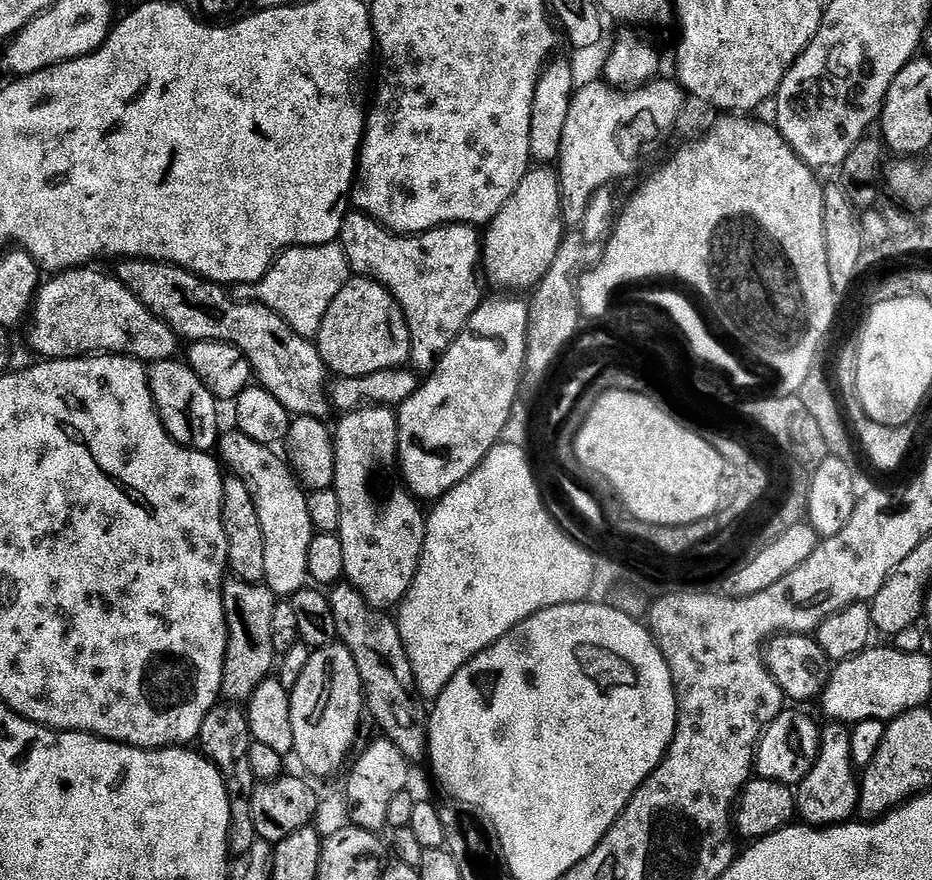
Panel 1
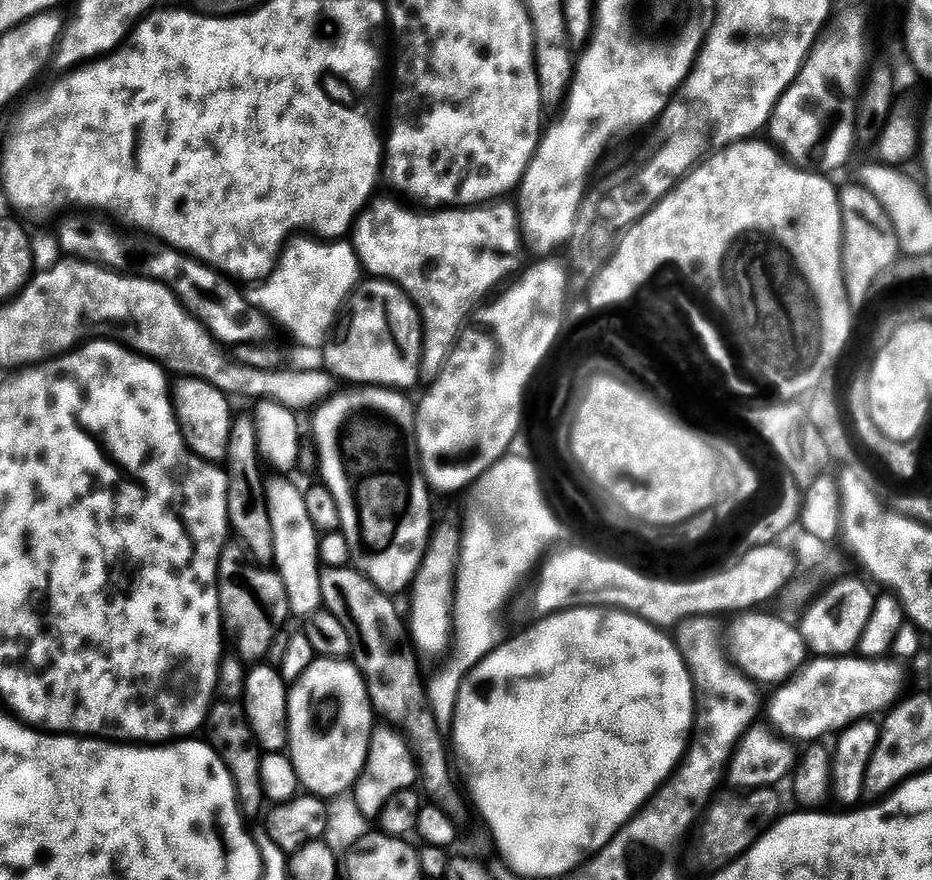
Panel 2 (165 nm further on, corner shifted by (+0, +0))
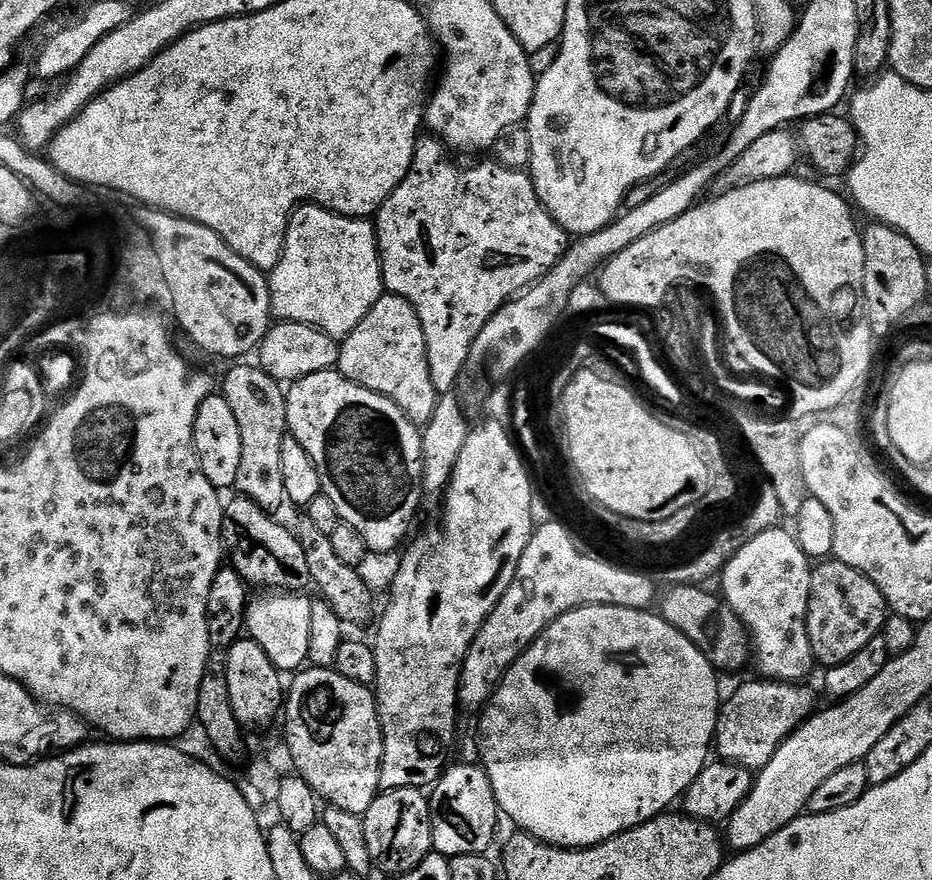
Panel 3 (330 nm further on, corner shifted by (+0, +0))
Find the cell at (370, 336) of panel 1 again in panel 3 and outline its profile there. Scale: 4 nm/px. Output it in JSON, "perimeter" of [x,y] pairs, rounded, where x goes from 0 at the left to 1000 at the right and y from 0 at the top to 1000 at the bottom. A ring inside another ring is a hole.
{"perimeter":[[[413,334],[380,370],[380,375],[364,392],[365,409],[363,422],[376,434],[388,439],[393,443],[401,443],[423,458],[436,469],[448,484],[457,484],[464,477],[464,472],[470,458],[470,448],[466,443],[466,434],[461,430],[461,411],[457,402],[457,384],[453,380],[453,366],[448,366],[448,357],[436,339]]]}

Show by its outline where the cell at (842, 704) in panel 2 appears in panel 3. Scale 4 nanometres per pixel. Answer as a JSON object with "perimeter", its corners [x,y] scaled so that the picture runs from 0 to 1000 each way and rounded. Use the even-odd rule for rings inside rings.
{"perimeter":[[[810,770],[798,777],[773,801],[766,850],[774,865],[814,875],[830,861],[835,848],[877,808],[876,791],[858,775]]]}

